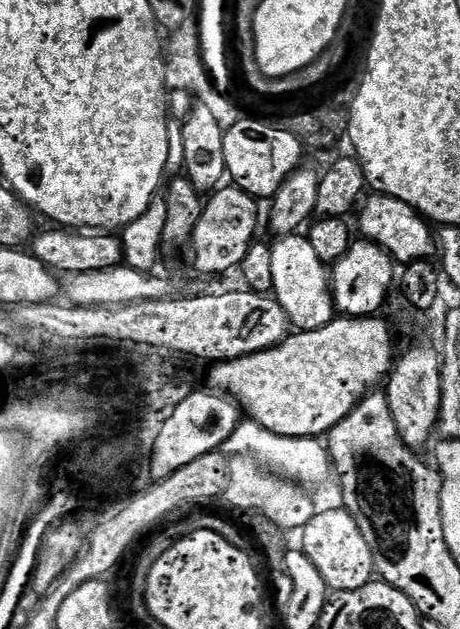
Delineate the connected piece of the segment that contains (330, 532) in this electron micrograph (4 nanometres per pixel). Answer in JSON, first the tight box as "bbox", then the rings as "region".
{"bbox":[300,509,376,592],"region":[[[345,509],[338,511],[319,510],[305,528],[306,535],[300,543],[300,550],[320,569],[320,577],[324,577],[327,588],[331,592],[351,591],[368,585],[376,575],[372,561],[372,549],[368,549],[368,541],[360,533],[360,525]]]}

